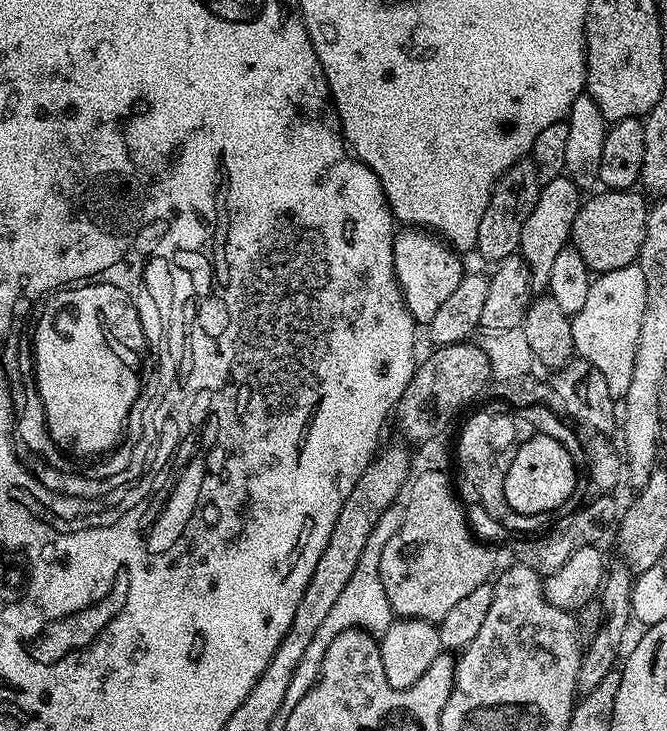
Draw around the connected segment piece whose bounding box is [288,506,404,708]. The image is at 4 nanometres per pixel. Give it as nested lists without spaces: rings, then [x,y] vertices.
[[[390,507],[378,518],[374,530],[370,530],[370,538],[366,538],[366,546],[362,550],[362,558],[358,558],[358,566],[354,569],[352,582],[344,587],[342,595],[338,597],[338,602],[334,602],[334,606],[330,609],[330,614],[326,614],[326,622],[322,622],[318,634],[314,634],[310,646],[306,646],[306,654],[302,654],[298,662],[298,670],[294,670],[290,678],[289,707],[298,706],[298,702],[302,702],[305,694],[312,689],[316,679],[320,677],[322,658],[330,642],[334,642],[338,634],[342,634],[347,628],[358,628],[373,634],[383,634],[392,625],[394,613],[386,598],[386,590],[382,590],[380,563],[382,562],[382,550],[386,550],[386,542],[390,542],[390,538],[398,534],[398,526],[402,526],[403,517],[403,507]]]

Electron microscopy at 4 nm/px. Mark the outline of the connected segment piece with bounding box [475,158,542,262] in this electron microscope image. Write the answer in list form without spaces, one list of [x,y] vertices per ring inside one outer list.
[[[530,158],[514,162],[510,170],[506,170],[496,179],[492,187],[492,197],[486,206],[486,214],[482,214],[482,223],[478,226],[478,242],[475,251],[481,252],[491,262],[499,262],[507,256],[519,253],[522,226],[526,226],[526,218],[530,218],[530,210],[534,210],[534,202],[538,202],[541,190],[536,163]]]

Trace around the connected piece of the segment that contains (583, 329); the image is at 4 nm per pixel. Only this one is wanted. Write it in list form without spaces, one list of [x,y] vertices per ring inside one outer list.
[[[639,263],[622,266],[622,270],[610,270],[599,273],[592,280],[590,294],[586,294],[586,302],[582,310],[571,317],[572,347],[579,359],[590,362],[594,370],[599,370],[602,378],[606,378],[606,386],[610,394],[623,398],[626,390],[630,390],[630,378],[634,374],[634,354],[638,350],[638,330],[642,330],[642,314],[646,310],[646,278],[642,278]]]

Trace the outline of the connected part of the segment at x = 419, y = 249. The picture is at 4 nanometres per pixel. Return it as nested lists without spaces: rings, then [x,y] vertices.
[[[415,226],[401,227],[393,235],[392,241],[394,242],[394,274],[402,290],[402,298],[417,325],[426,326],[430,318],[434,318],[434,313],[441,308],[442,302],[450,298],[451,292],[466,275],[466,268],[460,261],[463,259],[451,244]]]

